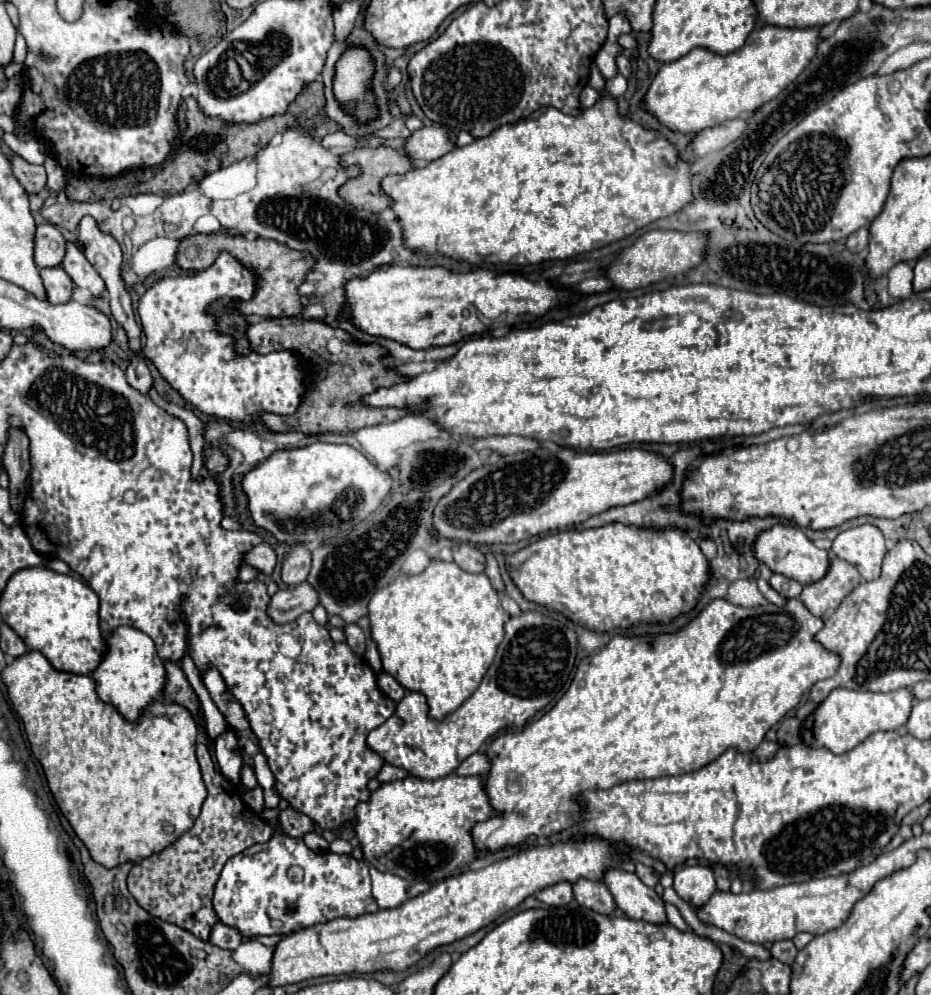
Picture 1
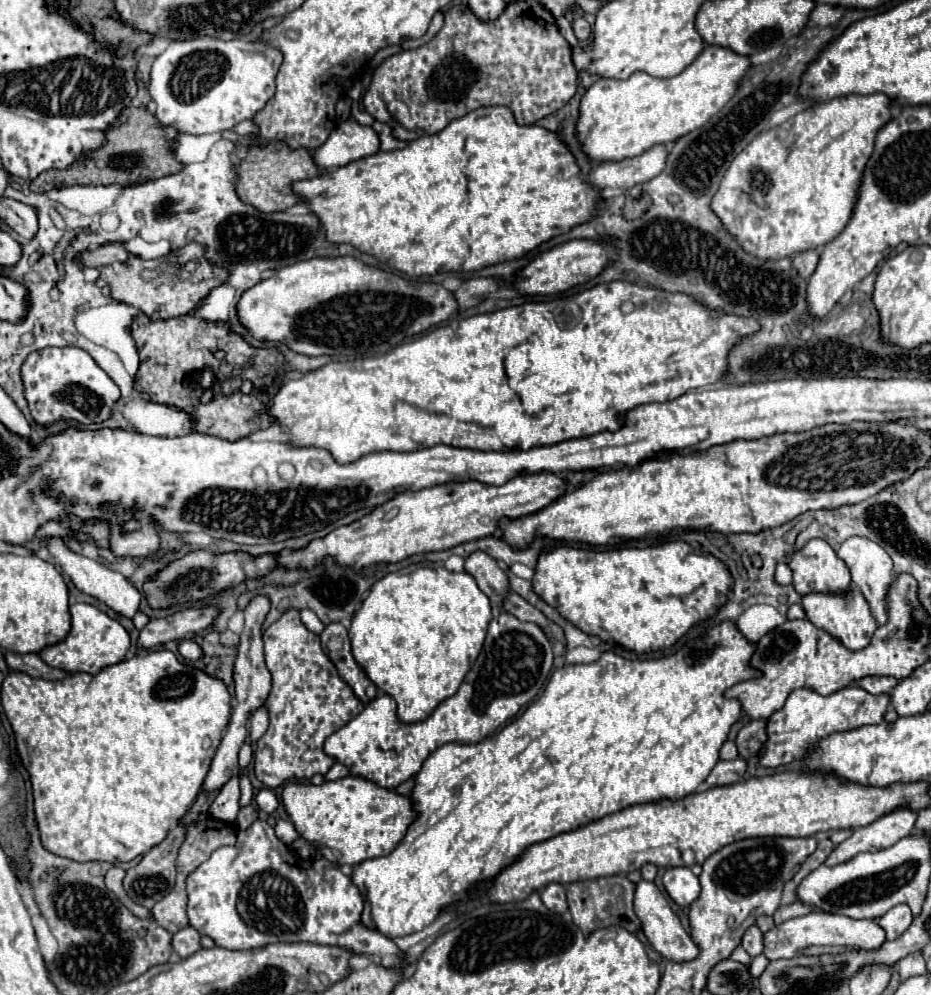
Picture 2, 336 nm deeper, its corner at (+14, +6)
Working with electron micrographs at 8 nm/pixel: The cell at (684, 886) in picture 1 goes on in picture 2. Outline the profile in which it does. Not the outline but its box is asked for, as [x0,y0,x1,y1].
[663,866,701,906]

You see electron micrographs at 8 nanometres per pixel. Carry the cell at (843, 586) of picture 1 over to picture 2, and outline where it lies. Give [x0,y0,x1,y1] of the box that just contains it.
[801,588,877,650]

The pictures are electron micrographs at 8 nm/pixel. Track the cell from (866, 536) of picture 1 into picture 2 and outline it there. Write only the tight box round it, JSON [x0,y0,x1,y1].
[837,536,893,624]

